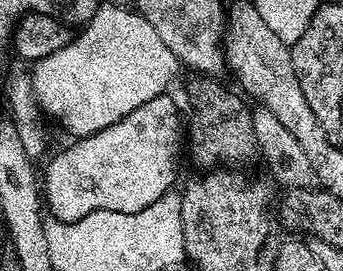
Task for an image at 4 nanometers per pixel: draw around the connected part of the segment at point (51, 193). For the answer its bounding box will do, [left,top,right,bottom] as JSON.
[45,95,181,221]

